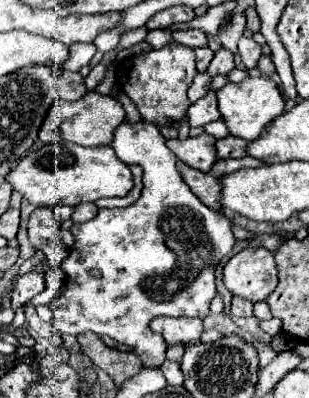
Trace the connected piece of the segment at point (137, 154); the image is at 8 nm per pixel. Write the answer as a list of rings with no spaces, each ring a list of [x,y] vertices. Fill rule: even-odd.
[[[144,120],[138,122],[138,124],[128,124],[128,122],[124,121],[115,129],[112,148],[114,148],[114,152],[118,154],[118,158],[120,158],[122,162],[126,162],[126,164],[138,164],[138,166],[144,170],[144,178],[142,178],[142,182],[144,182],[142,196],[140,196],[138,202],[134,202],[134,204],[128,206],[128,208],[114,208],[114,210],[110,210],[110,208],[100,208],[98,214],[96,214],[96,218],[92,218],[90,222],[84,222],[84,224],[74,224],[74,226],[70,228],[72,234],[74,234],[74,238],[76,238],[76,244],[74,244],[74,248],[70,250],[68,258],[66,258],[64,264],[62,264],[62,268],[64,268],[64,272],[66,272],[66,286],[64,286],[64,290],[54,298],[54,302],[49,305],[54,315],[52,324],[55,328],[58,328],[62,334],[74,334],[74,336],[78,336],[78,334],[84,334],[84,332],[94,332],[94,334],[100,334],[100,336],[110,336],[112,340],[116,340],[118,344],[122,344],[122,346],[126,346],[130,352],[134,352],[134,354],[142,360],[142,366],[144,366],[144,368],[156,368],[156,366],[160,366],[160,364],[164,362],[164,358],[166,358],[166,350],[168,347],[160,334],[150,330],[150,320],[156,318],[156,316],[196,316],[196,318],[206,318],[206,316],[210,314],[210,302],[212,302],[212,298],[216,296],[216,276],[214,276],[214,270],[216,270],[216,266],[220,264],[220,260],[232,252],[234,242],[236,242],[236,240],[234,240],[234,234],[232,234],[232,220],[230,220],[224,212],[214,210],[214,208],[202,204],[202,202],[198,200],[198,196],[194,196],[194,194],[190,192],[190,188],[184,184],[182,176],[180,176],[178,170],[176,170],[176,156],[166,148],[165,141],[166,140],[160,133],[159,127],[155,124],[150,124],[150,122],[144,122]]]

